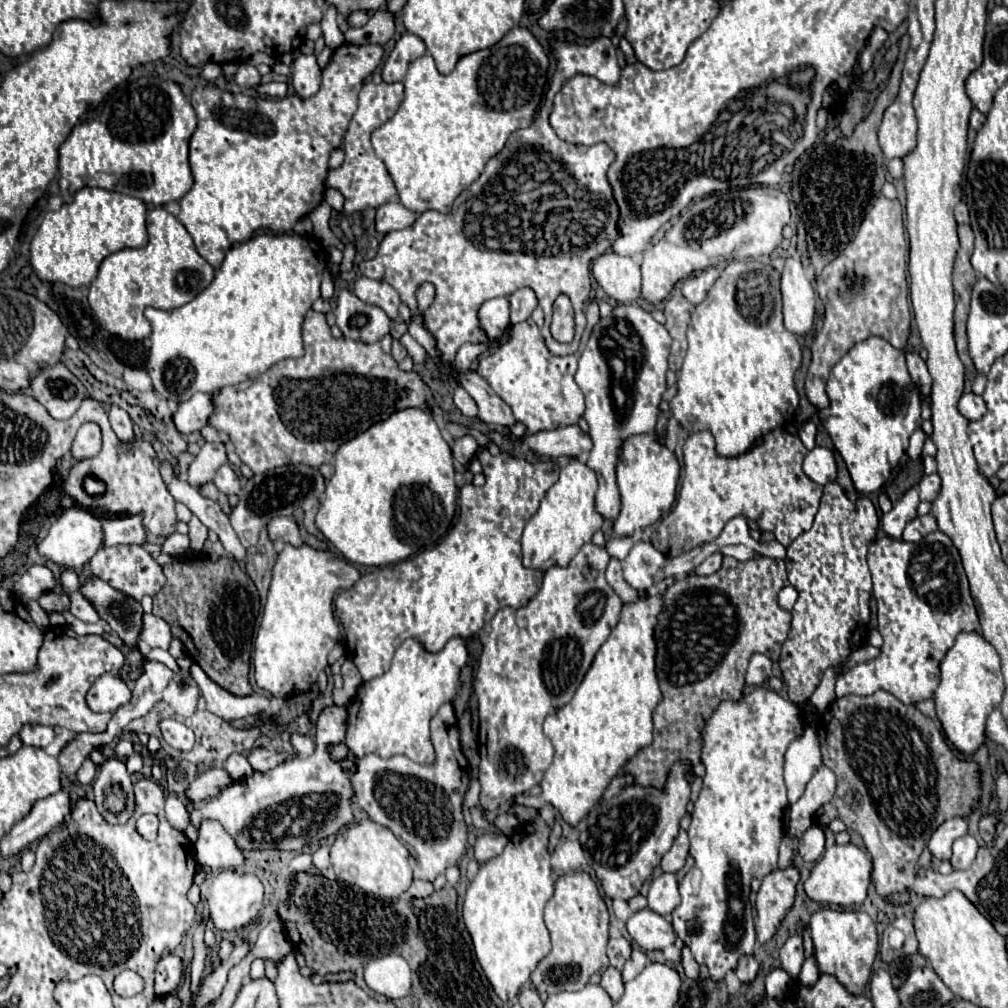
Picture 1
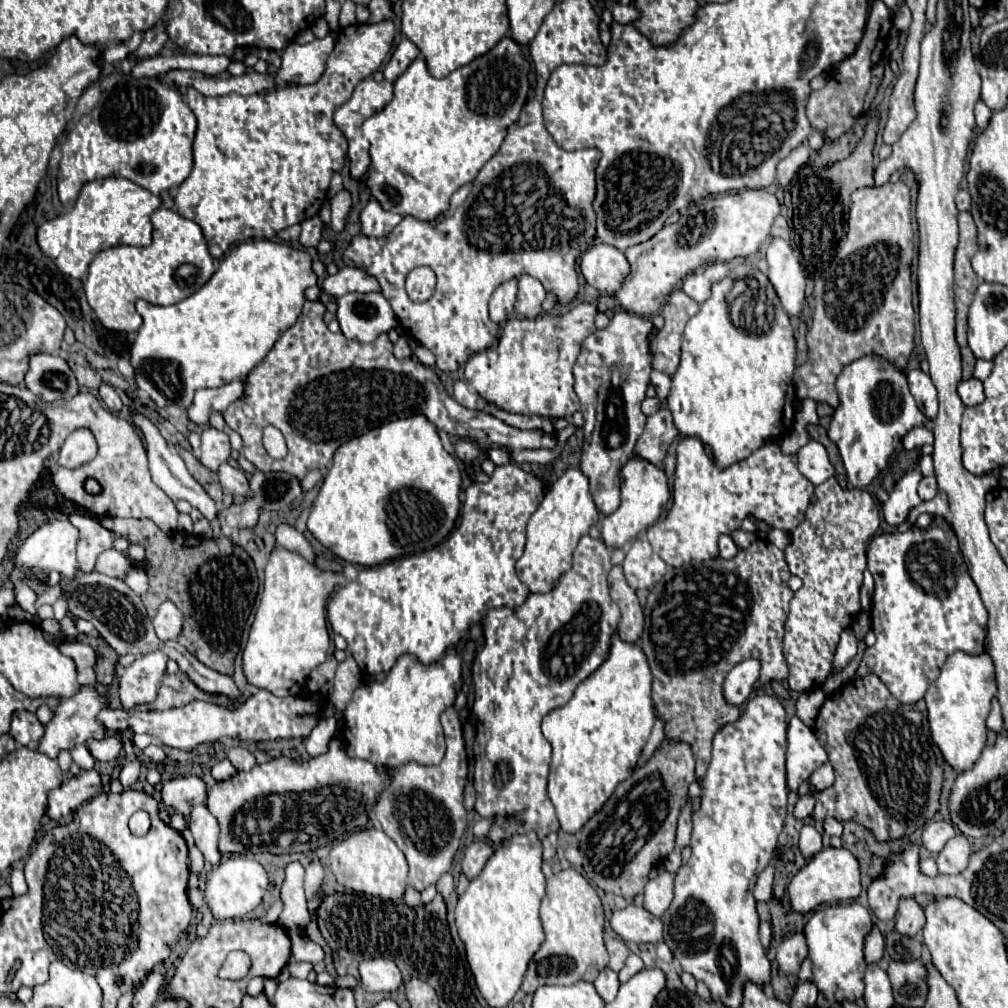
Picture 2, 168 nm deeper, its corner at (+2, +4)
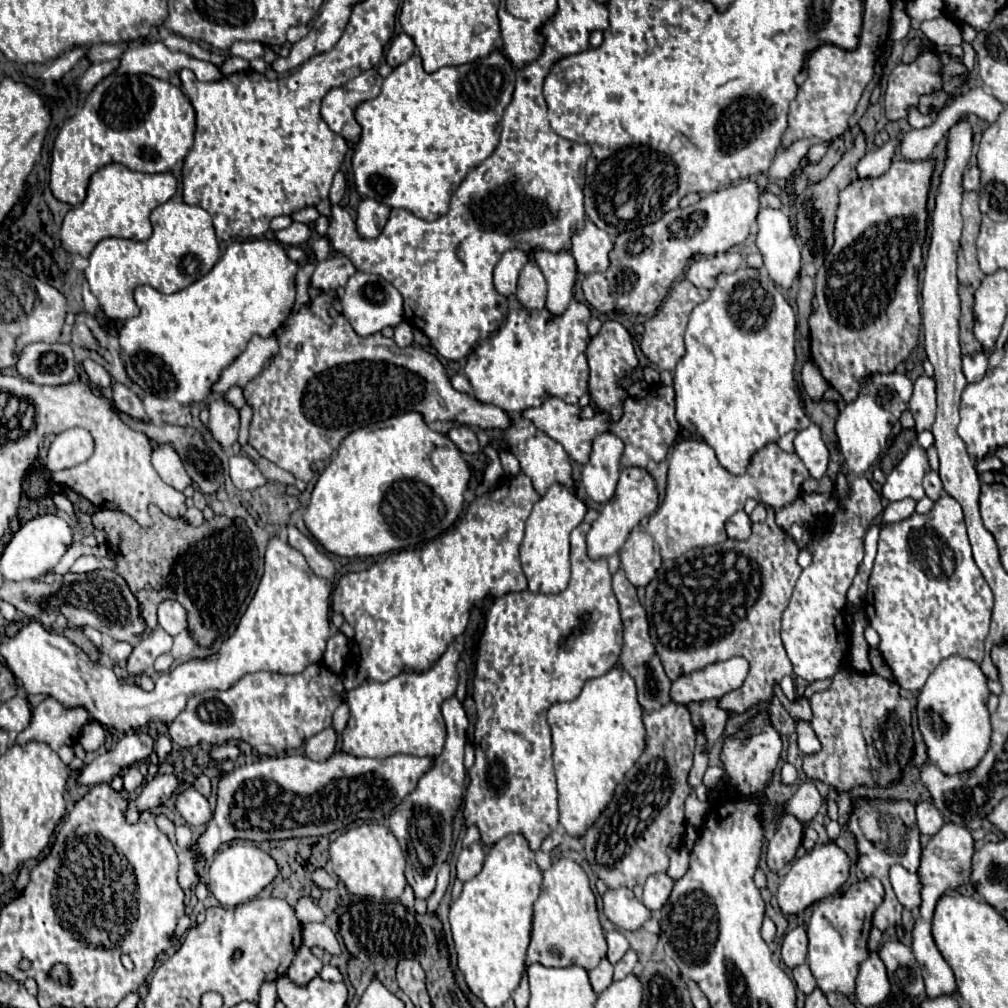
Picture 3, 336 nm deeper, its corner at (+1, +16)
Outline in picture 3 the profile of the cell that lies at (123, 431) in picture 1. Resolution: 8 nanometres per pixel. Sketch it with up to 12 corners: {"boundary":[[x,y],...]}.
{"boundary":[[83,360],[89,380],[99,388],[111,386],[111,376],[101,364]]}

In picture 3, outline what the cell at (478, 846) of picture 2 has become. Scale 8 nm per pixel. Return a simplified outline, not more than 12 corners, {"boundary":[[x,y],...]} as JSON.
{"boundary":[[481,844],[463,848],[457,860],[457,878],[467,882],[483,868]]}

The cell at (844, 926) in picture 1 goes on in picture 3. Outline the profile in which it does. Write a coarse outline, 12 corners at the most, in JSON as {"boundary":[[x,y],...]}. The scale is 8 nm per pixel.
{"boundary":[[869,878],[813,906],[807,962],[823,994],[855,992],[885,896]]}

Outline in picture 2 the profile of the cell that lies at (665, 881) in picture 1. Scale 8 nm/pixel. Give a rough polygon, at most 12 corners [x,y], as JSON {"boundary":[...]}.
{"boundary":[[666,870],[644,888],[644,908],[662,916],[674,900]]}

